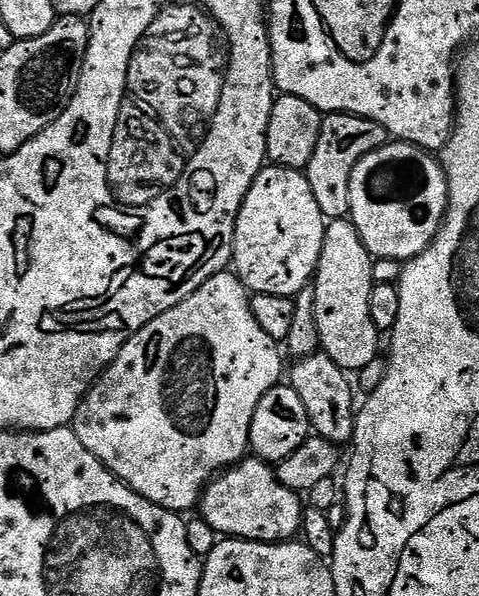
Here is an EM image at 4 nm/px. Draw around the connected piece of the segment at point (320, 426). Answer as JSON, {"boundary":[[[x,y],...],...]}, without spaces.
{"boundary":[[[321,351],[312,354],[311,357],[303,357],[293,362],[294,366],[289,366],[288,383],[296,391],[296,395],[300,395],[300,399],[304,399],[304,411],[308,411],[308,419],[310,420],[310,428],[319,437],[323,437],[326,441],[339,447],[349,446],[354,439],[354,418],[356,416],[356,401],[354,405],[355,386],[348,378],[347,370],[340,368],[336,363],[332,363],[332,359],[326,353]]]}

